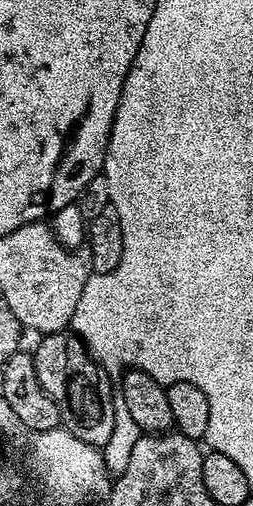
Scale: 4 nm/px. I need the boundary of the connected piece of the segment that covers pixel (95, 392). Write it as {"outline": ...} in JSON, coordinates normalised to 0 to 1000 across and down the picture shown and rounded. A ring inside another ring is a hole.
{"outline":[[[198,656],[166,662],[146,690],[126,690],[138,739],[170,771],[229,804],[241,820],[237,844],[257,846],[296,866],[368,877],[379,885],[415,883],[423,866],[439,866],[439,850],[455,850],[455,834],[470,828],[470,806],[455,796],[455,767],[431,761],[411,743],[403,721],[387,719],[352,700],[300,660]]]}

